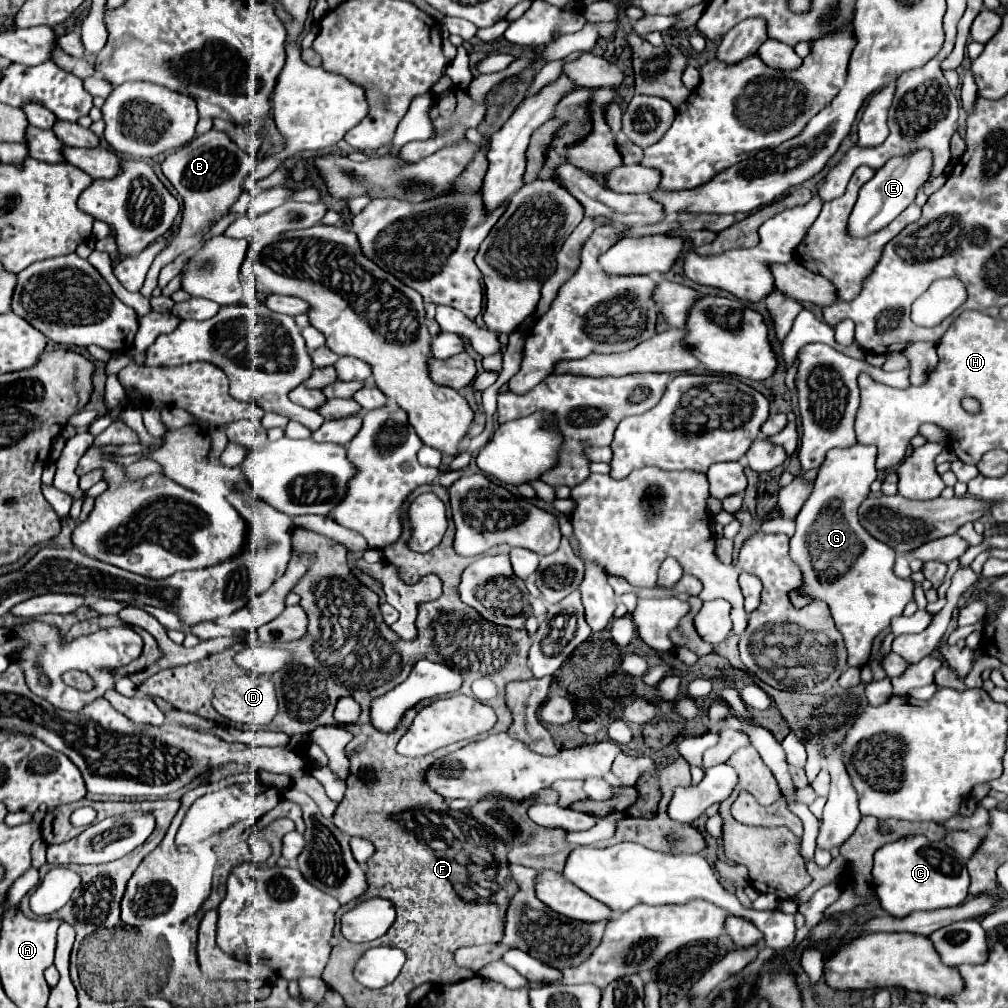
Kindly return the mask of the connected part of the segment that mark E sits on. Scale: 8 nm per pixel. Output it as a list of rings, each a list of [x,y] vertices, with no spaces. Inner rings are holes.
[[[920,150],[918,154],[912,154],[910,158],[892,158],[892,162],[886,162],[886,166],[882,166],[874,174],[874,178],[860,188],[858,202],[848,222],[850,235],[869,236],[872,232],[888,226],[888,222],[892,222],[902,210],[906,210],[914,202],[918,188],[928,178],[928,172],[930,172],[930,152],[928,150]]]

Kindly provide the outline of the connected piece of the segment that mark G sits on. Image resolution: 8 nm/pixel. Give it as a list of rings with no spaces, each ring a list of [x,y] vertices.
[[[854,444],[850,448],[830,450],[818,470],[814,488],[812,488],[806,504],[802,506],[800,514],[796,516],[796,532],[790,538],[790,558],[802,572],[802,586],[798,590],[790,592],[790,602],[796,608],[806,606],[806,602],[812,598],[828,604],[832,618],[836,622],[836,628],[844,638],[844,646],[848,650],[848,666],[852,666],[852,668],[862,668],[868,662],[872,640],[884,628],[890,626],[892,618],[902,616],[904,606],[912,598],[912,590],[914,590],[912,580],[902,580],[894,574],[896,552],[890,550],[890,546],[886,546],[884,542],[870,538],[870,534],[866,534],[866,530],[862,530],[862,526],[858,522],[858,514],[856,514],[858,506],[868,496],[870,484],[876,480],[874,462],[876,462],[874,446]]]

